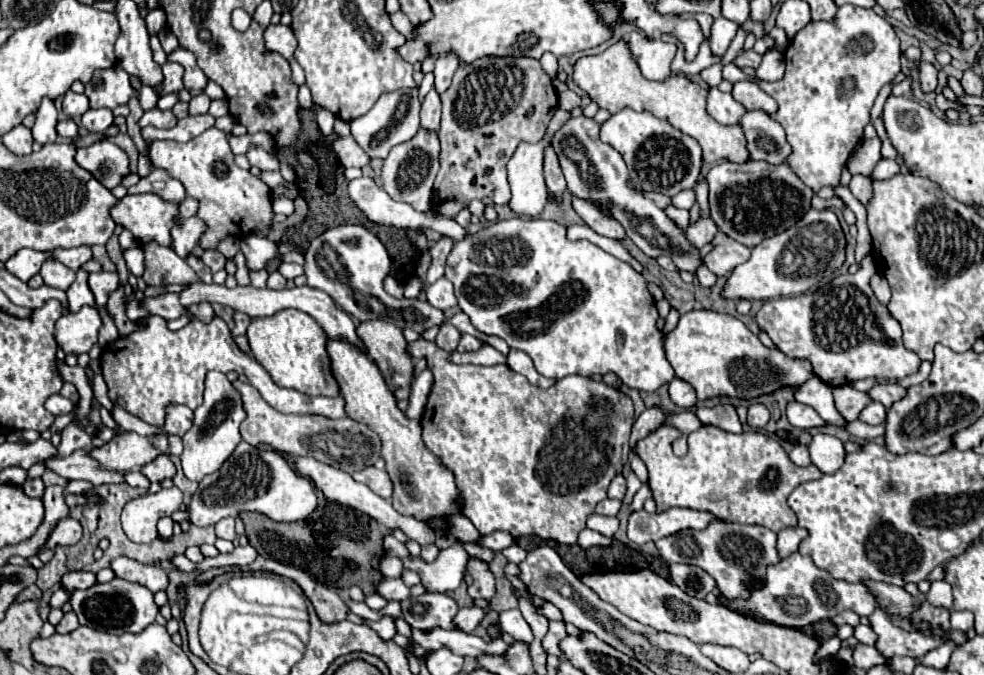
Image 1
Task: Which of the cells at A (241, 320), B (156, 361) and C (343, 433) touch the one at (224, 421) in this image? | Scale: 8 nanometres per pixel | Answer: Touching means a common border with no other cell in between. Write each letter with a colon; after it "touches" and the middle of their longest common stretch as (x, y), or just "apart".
A: apart
B: touches (204, 384)
C: touches (242, 407)

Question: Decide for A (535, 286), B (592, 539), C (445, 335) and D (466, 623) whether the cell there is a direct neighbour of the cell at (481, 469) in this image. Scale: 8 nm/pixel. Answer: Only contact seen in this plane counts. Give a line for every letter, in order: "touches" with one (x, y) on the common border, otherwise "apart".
A: touches (573, 374)
B: touches (578, 534)
C: touches (443, 346)
D: apart

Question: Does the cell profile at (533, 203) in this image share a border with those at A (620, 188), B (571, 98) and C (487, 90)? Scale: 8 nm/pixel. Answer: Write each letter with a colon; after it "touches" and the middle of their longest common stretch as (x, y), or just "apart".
A: touches (558, 129)
B: touches (563, 109)
C: touches (516, 148)

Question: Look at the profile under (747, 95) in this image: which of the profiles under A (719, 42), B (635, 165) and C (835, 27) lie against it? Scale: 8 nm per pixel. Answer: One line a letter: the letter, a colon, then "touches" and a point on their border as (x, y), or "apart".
A: apart
B: apart
C: touches (766, 93)

